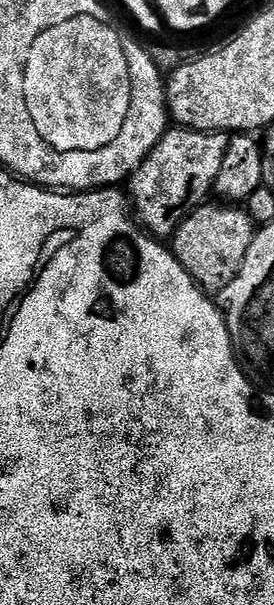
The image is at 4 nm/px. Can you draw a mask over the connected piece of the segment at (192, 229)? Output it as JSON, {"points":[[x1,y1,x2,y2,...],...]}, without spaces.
{"points":[[208,201,197,207,182,221,182,225,178,225,175,235,170,239,170,250,182,269,186,269,188,276,200,286,200,290,209,297,216,297,222,289,226,289,226,285,230,285,230,281,234,281,234,277,238,277,242,261,246,261,246,253,258,228,243,206,229,205,224,201,212,202]]}

